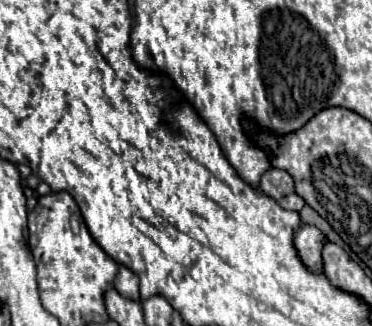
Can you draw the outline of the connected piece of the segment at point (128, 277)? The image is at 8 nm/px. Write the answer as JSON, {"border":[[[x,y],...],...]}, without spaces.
{"border":[[[119,265],[119,273],[115,277],[115,283],[113,287],[127,299],[133,299],[133,301],[139,301],[139,277],[127,269],[125,265]]]}

